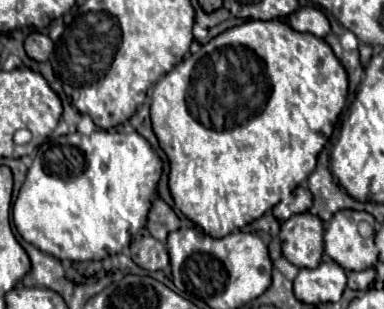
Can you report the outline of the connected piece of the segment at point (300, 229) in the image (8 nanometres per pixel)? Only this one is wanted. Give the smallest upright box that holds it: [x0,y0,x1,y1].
[280,213,324,269]

